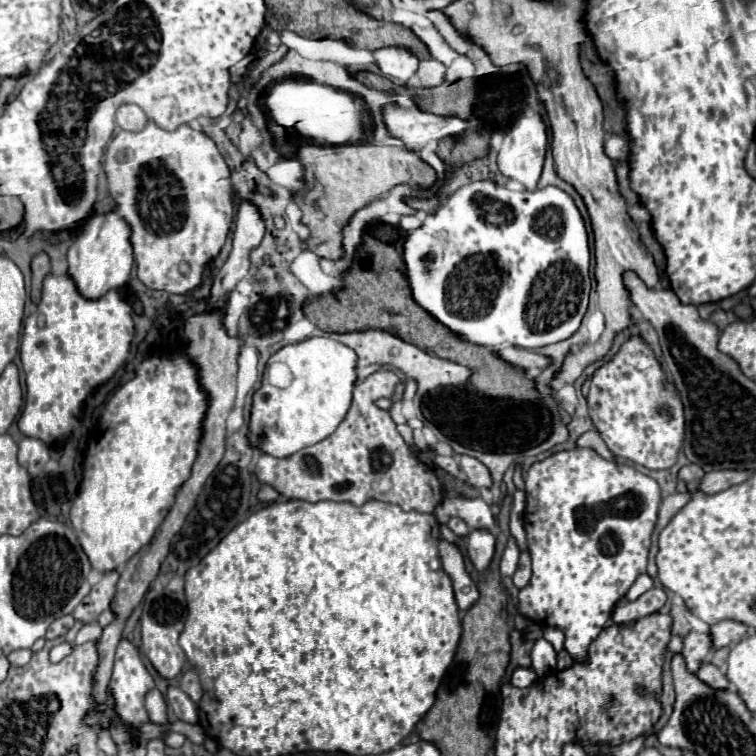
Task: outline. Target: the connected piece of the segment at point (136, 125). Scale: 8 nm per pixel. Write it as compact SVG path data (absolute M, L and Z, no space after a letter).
M120 105L116 111L116 125L126 131L140 131L148 123L144 111L138 105Z

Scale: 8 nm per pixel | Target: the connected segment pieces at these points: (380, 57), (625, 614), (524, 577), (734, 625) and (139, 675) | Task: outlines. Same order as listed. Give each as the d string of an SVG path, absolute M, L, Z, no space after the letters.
M384 47L374 51L376 65L380 67L382 75L390 79L400 79L408 81L416 69L418 69L418 59L404 47Z
M652 587L650 591L646 591L640 599L620 605L612 611L612 621L614 623L628 623L628 621L636 621L642 619L646 615L652 615L656 611L660 611L660 607L666 603L666 593L664 589L656 589Z
M524 551L524 553L520 553L520 563L518 563L518 569L516 569L516 573L514 573L512 581L514 581L514 585L516 585L518 589L522 589L524 585L528 585L530 577L532 577L532 569L530 569L530 555Z
M720 621L710 627L710 637L712 637L714 649L722 649L722 647L728 647L730 643L742 641L744 635L748 635L748 627L738 621Z
M122 639L116 649L114 659L114 673L110 679L112 695L118 705L120 717L128 723L128 727L134 729L148 721L146 709L144 709L144 695L154 687L154 679L146 671L138 649Z

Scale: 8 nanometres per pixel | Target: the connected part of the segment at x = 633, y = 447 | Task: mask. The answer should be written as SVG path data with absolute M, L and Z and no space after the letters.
M632 337L628 343L622 345L618 355L610 363L604 363L594 373L594 377L590 381L588 407L590 407L590 417L592 417L598 433L602 435L602 439L606 441L606 445L610 447L610 451L616 457L630 459L648 469L670 469L676 463L678 451L682 445L682 437L684 437L682 401L676 391L668 389L660 363L656 361L654 353L642 343L642 339Z

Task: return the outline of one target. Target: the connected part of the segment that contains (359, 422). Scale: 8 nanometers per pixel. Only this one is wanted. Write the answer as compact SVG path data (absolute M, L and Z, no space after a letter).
M388 369L376 371L354 389L354 399L346 419L324 441L300 449L290 457L278 459L262 455L256 463L260 483L274 487L286 499L302 501L348 501L364 505L370 499L402 507L402 511L432 513L442 501L442 485L436 473L418 461L396 429L388 411L376 407L376 399L390 399L400 377Z

